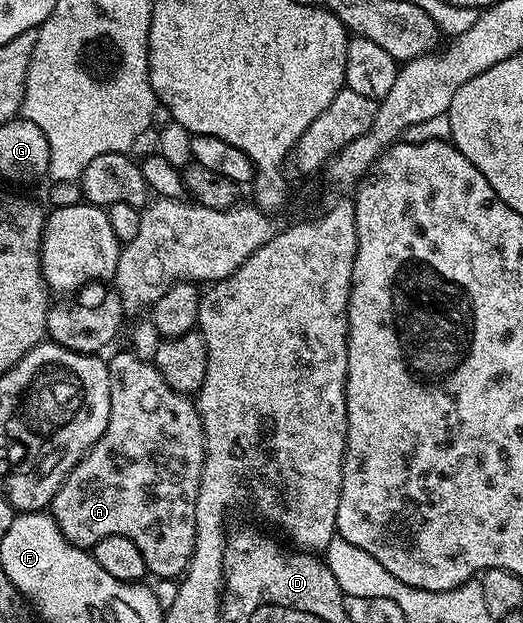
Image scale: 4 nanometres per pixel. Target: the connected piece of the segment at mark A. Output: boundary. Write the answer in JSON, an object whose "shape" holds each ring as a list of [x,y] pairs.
{"shape":[[[133,351],[115,353],[107,361],[109,371],[109,423],[97,439],[97,443],[69,471],[69,475],[61,483],[57,495],[49,506],[49,512],[55,518],[57,527],[63,532],[63,537],[79,549],[90,550],[101,539],[109,535],[125,535],[125,539],[133,539],[137,550],[141,551],[144,567],[155,579],[179,579],[187,571],[187,565],[195,550],[195,504],[199,494],[199,480],[203,470],[203,420],[199,418],[196,402],[188,394],[179,393],[161,375],[161,371],[150,360],[138,357]]]}

